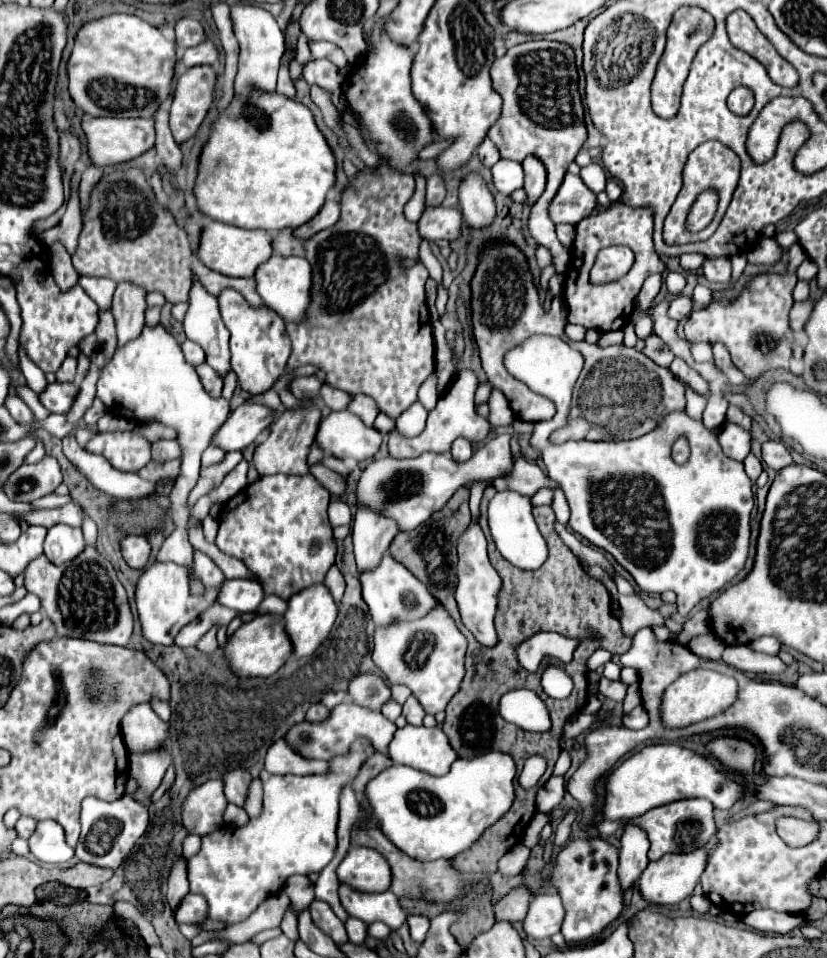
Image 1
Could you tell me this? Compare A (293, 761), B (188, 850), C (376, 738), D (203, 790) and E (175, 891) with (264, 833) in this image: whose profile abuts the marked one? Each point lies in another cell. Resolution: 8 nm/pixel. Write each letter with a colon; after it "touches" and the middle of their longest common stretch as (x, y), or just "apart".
A: touches (299, 775)
B: touches (198, 850)
C: touches (352, 747)
D: touches (213, 831)
E: touches (187, 875)

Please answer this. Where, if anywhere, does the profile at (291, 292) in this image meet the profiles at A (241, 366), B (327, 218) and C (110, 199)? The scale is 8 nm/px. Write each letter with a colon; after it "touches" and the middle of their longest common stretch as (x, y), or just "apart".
A: touches (275, 312)
B: apart
C: touches (257, 292)

